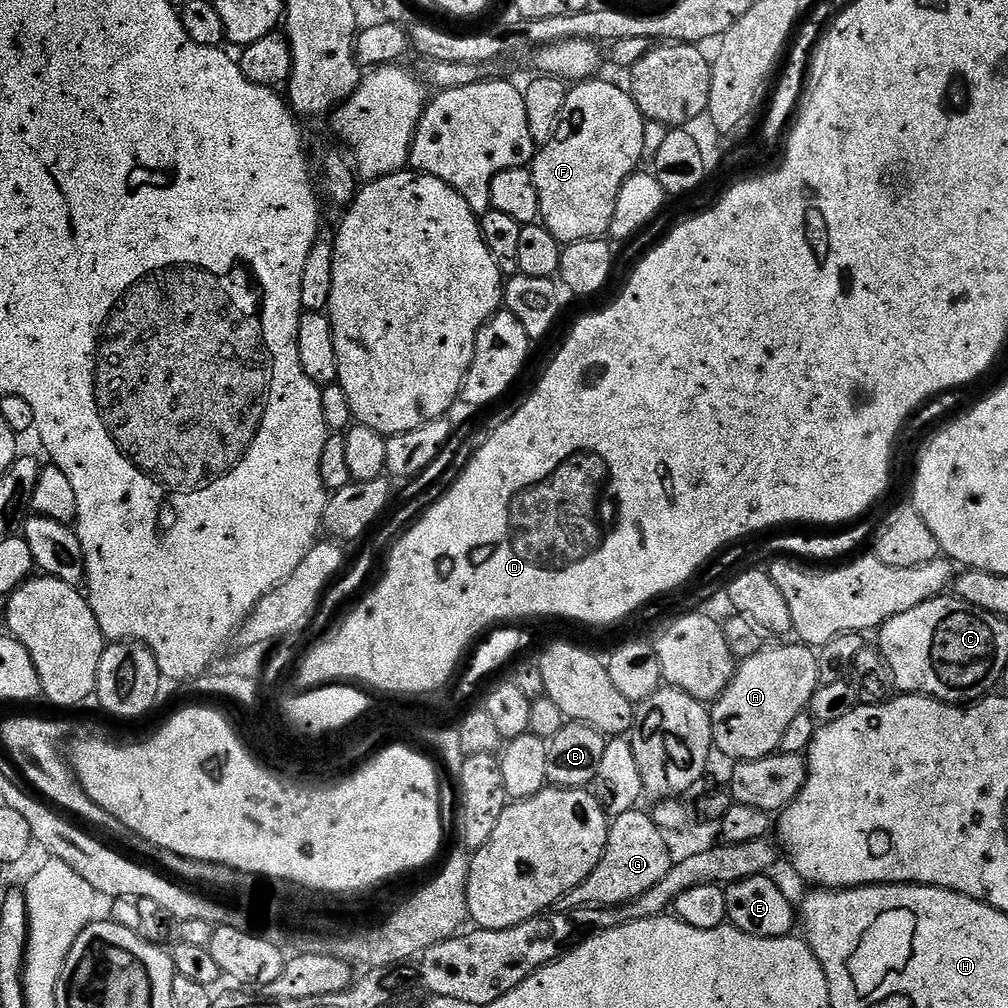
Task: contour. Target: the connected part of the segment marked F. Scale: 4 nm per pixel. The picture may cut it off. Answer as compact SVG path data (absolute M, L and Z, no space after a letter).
M600 79L581 80L569 87L560 125L556 127L551 142L537 151L530 165L534 186L538 190L540 220L564 246L579 240L599 240L611 233L618 190L622 190L622 182L626 182L626 178L641 167L646 119L628 90Z

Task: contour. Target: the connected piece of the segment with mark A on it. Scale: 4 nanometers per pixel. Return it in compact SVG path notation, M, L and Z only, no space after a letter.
M799 642L784 644L781 648L765 647L749 660L743 661L732 673L732 681L726 690L711 705L712 742L717 753L729 756L732 762L747 762L763 756L773 755L782 742L782 734L786 734L786 726L799 713L807 709L820 684L820 675L816 669L816 652L811 647Z

